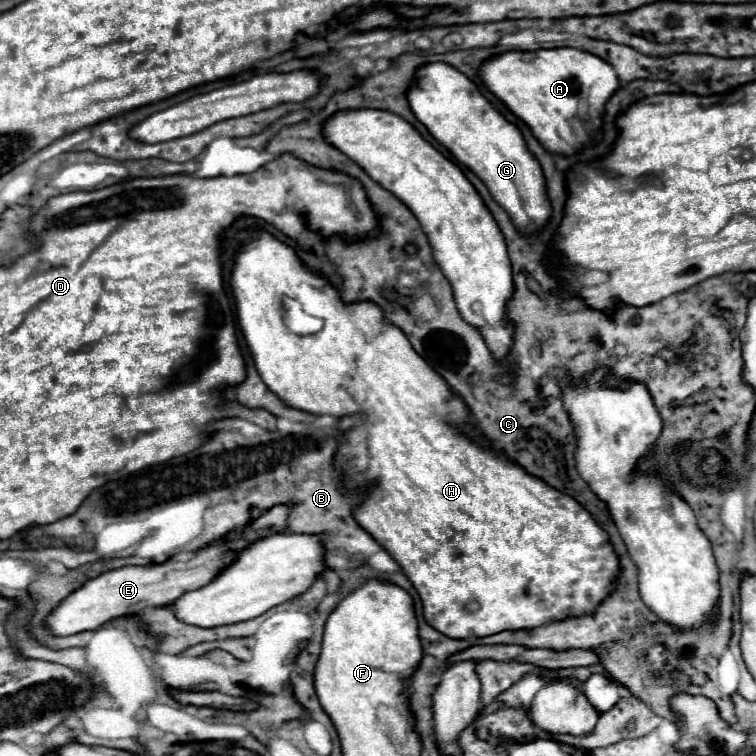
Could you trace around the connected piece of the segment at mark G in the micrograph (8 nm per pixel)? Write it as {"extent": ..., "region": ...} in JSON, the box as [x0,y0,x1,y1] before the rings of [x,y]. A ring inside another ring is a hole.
{"extent":[408,62,552,234],"region":[[[434,62],[428,66],[422,66],[416,72],[416,84],[410,88],[408,92],[408,100],[410,100],[410,108],[416,114],[416,118],[430,130],[430,134],[442,144],[446,146],[460,164],[468,166],[490,190],[492,198],[508,212],[508,216],[512,218],[514,226],[522,232],[522,234],[530,234],[530,232],[538,232],[542,230],[550,216],[552,216],[552,204],[550,198],[546,194],[546,178],[542,174],[540,162],[530,154],[522,132],[518,130],[518,126],[514,126],[512,122],[508,122],[478,90],[478,86],[464,76],[462,72],[458,72],[454,66],[444,64],[444,62]]]}

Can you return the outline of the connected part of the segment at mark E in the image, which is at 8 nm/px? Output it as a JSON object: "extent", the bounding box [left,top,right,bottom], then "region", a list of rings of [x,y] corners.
{"extent":[44,506,286,636],"region":[[[274,506],[262,514],[258,514],[252,524],[246,528],[244,536],[232,536],[216,546],[206,546],[204,550],[196,552],[188,562],[164,562],[164,564],[150,564],[150,566],[124,566],[118,570],[104,572],[84,586],[74,590],[66,596],[44,620],[46,630],[52,636],[72,636],[84,630],[96,630],[102,624],[120,618],[120,616],[138,616],[148,606],[168,606],[174,598],[180,598],[186,590],[196,590],[198,586],[206,586],[210,578],[214,578],[214,570],[222,566],[222,558],[226,558],[226,550],[230,546],[246,546],[254,538],[264,538],[266,534],[278,532],[286,526],[286,506]]]}

